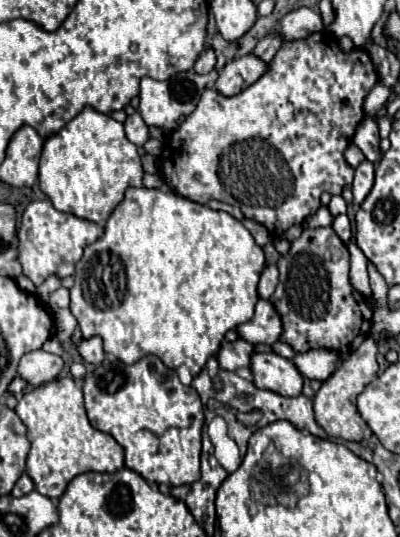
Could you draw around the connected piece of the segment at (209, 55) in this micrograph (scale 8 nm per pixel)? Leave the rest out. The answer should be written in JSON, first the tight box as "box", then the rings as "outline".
{"box":[194,48,216,74],"outline":[[[208,48],[208,50],[204,50],[204,52],[200,54],[200,58],[196,60],[194,70],[196,70],[198,74],[208,74],[214,66],[216,66],[216,54],[214,54],[212,48]]]}

